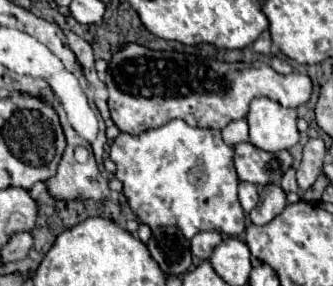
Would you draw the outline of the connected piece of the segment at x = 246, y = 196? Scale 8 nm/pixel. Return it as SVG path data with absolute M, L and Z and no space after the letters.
M240 183L240 189L238 189L238 199L240 199L240 205L242 209L248 213L256 201L258 201L258 191L256 191L256 185L252 183Z

